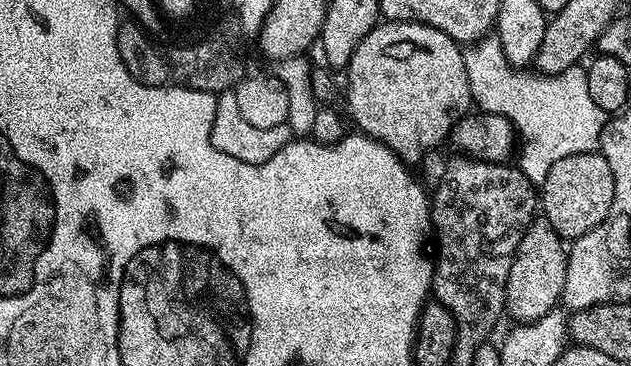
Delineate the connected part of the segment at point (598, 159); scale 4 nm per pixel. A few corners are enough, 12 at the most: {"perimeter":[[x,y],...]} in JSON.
{"perimeter":[[603,154],[565,155],[541,186],[541,213],[564,239],[613,207]]}

